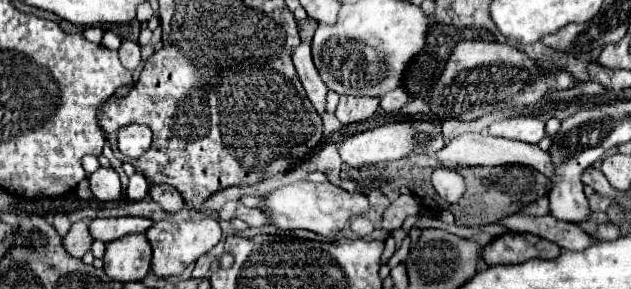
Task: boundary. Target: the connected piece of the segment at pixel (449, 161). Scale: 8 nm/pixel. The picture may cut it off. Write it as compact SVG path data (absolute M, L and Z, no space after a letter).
M462 134L454 140L450 140L438 154L436 158L440 160L440 164L444 168L458 168L458 166L498 166L498 164L526 164L532 166L534 170L542 172L544 176L552 176L552 164L550 164L550 156L546 152L542 152L538 146L534 144L526 144L520 140L506 140L506 138L496 138L496 136L488 136L488 134Z

